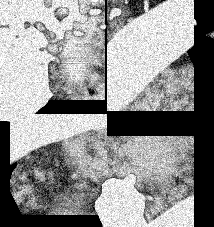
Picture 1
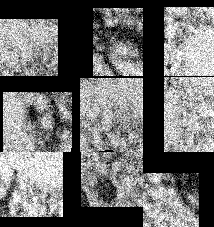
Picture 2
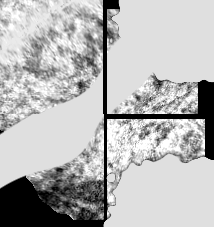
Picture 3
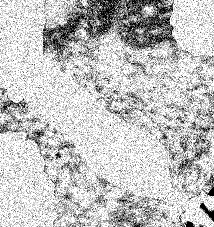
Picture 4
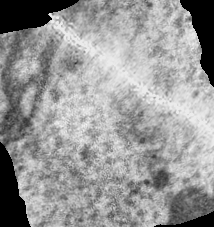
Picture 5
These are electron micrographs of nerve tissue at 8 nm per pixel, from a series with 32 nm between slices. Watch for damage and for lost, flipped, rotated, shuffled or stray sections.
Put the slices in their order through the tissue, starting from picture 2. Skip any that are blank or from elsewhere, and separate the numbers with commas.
2, 5, 3, 1, 4

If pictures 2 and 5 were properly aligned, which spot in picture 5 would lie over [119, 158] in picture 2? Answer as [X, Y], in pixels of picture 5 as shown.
[128, 180]

